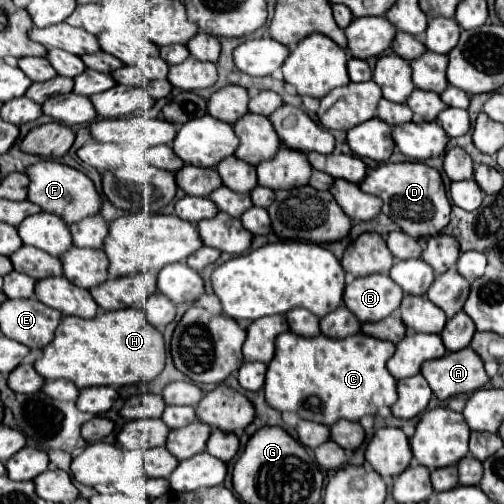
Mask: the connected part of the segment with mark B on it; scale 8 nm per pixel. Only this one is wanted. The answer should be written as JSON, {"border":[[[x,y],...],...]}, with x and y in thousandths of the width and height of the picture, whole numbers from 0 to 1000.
{"border":[[[762,544],[702,552],[687,563],[683,603],[722,643],[750,639],[774,627],[798,599],[798,571]]]}

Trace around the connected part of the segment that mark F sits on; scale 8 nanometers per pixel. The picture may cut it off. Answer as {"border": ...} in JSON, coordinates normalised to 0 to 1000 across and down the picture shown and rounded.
{"border":[[[79,317],[67,329],[52,333],[52,345],[60,353],[60,369],[56,369],[60,401],[75,405],[87,421],[119,429],[131,444],[159,440],[163,433],[194,425],[202,413],[202,389],[194,385],[187,361],[151,333],[139,333],[107,317]]]}

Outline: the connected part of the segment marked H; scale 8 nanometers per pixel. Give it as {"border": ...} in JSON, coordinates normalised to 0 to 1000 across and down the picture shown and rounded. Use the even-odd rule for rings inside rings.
{"border":[[[242,611],[198,619],[179,635],[127,627],[111,651],[107,675],[83,694],[83,710],[67,730],[91,754],[143,754],[155,770],[175,766],[250,766],[302,758],[329,718],[329,687],[321,663],[294,639],[278,611]]]}

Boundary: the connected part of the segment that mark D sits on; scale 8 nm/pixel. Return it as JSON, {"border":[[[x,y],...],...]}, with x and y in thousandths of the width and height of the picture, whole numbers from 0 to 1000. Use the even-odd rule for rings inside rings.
{"border":[[[762,321],[714,361],[714,373],[758,393],[758,421],[782,437],[798,460],[821,472],[861,468],[893,440],[893,401],[885,393],[877,353],[869,337],[845,329],[841,321]]]}

